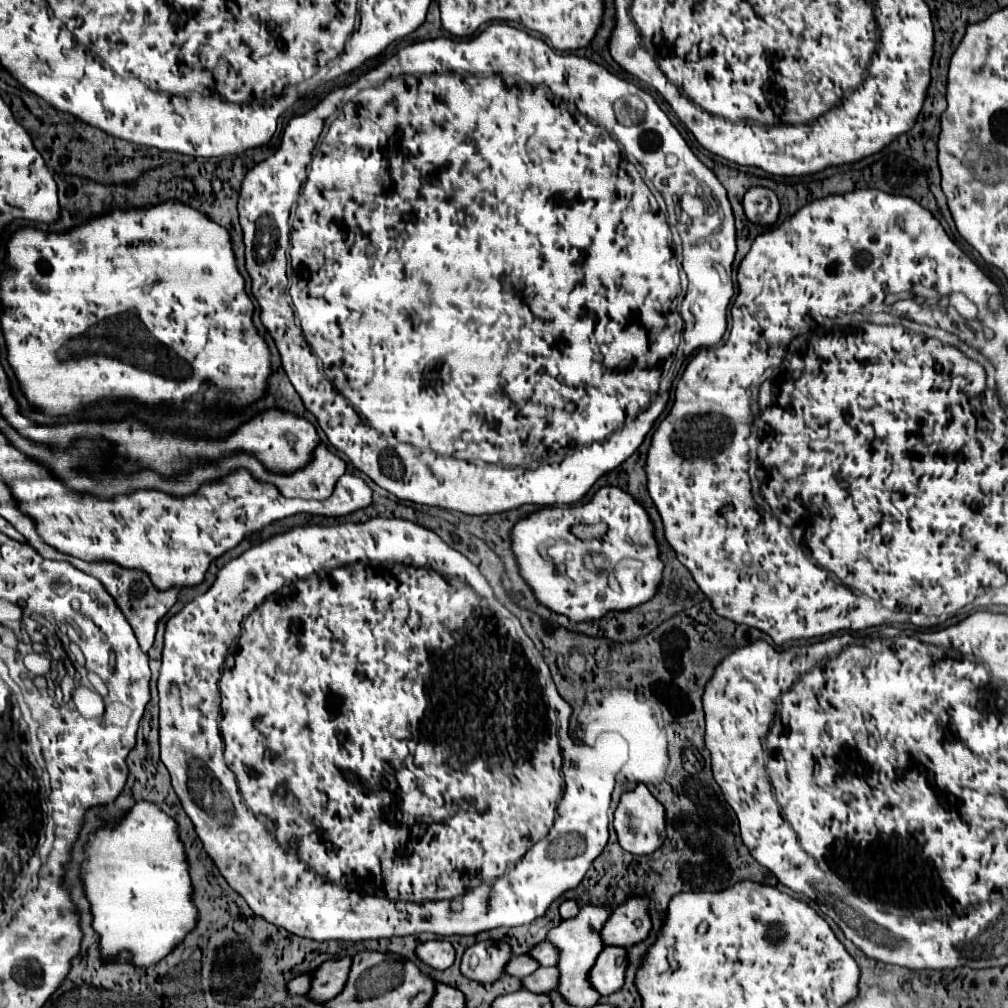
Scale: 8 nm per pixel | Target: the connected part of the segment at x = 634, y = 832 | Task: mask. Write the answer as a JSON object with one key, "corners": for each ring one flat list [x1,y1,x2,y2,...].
{"corners":[[639,783,633,791,623,793,621,803,619,803,617,811,615,811,613,827,615,827,617,835,619,835,619,845,625,851,629,851,633,855,651,855,663,845,665,835,667,835,665,807,653,797,653,793,643,783]]}

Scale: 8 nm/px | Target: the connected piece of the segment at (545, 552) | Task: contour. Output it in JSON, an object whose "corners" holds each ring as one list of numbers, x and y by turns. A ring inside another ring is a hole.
{"corners":[[603,487,585,505,575,507,547,507,531,513,513,527,513,553,519,561,521,575,531,585,539,603,555,613,567,615,571,621,591,621,603,617,609,609,629,609,649,601,661,581,663,563,659,561,653,525,645,509,623,489],[607,523,603,539,579,539,573,535,573,525]]}

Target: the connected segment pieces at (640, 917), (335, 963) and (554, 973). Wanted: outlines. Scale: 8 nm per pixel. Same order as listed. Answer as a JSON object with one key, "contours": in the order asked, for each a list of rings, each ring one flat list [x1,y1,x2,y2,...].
{"contours":[[[629,897,617,905,607,927,603,927,603,941,607,945,631,947,649,937,653,929,649,915,649,901,645,897]],[[351,957,325,961,313,973,313,985,311,985,309,995,315,1001,329,1001,337,997,349,979,349,971,351,971]],[[541,967,535,975,523,979,525,989,533,993,549,993,559,987,559,969,557,967]]]}

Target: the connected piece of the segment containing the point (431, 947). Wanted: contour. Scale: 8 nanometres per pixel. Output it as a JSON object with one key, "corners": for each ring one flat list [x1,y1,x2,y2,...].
{"corners":[[435,939,435,941,427,941,427,943,419,945,417,955,421,961,425,961,427,965,431,965,435,969,447,969,455,961,455,949,445,939]]}

